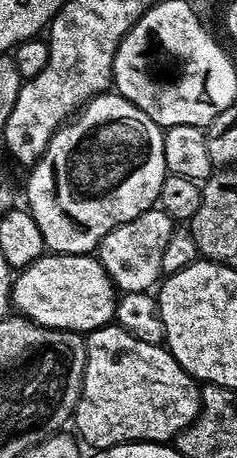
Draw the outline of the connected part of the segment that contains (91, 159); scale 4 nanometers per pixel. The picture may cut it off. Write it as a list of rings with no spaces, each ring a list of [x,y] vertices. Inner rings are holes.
[[[105,92],[91,98],[75,116],[68,119],[60,129],[54,132],[46,152],[39,158],[36,165],[27,171],[28,203],[26,209],[31,214],[34,224],[38,224],[38,232],[42,232],[45,247],[54,254],[92,254],[99,247],[100,241],[118,224],[126,224],[126,220],[134,220],[134,216],[142,216],[142,212],[153,209],[159,203],[162,192],[162,180],[169,175],[166,168],[166,152],[164,151],[164,130],[146,112],[138,109],[133,102],[126,100],[115,92]]]

